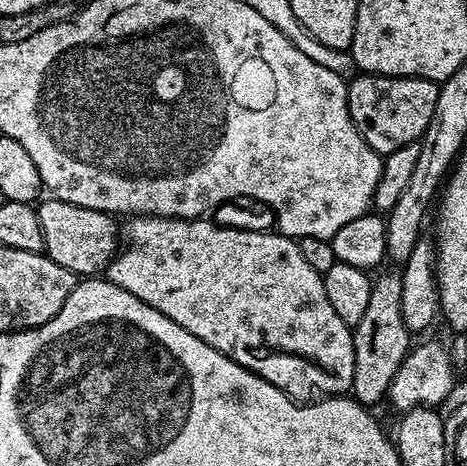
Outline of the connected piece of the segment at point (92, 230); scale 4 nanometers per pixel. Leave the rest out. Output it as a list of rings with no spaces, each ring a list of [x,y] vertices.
[[[56,198],[42,199],[36,209],[45,239],[44,255],[81,278],[100,273],[97,272],[100,268],[101,271],[108,269],[109,261],[119,251],[117,236],[113,233],[114,217],[110,213],[91,210],[87,206],[75,206]]]

